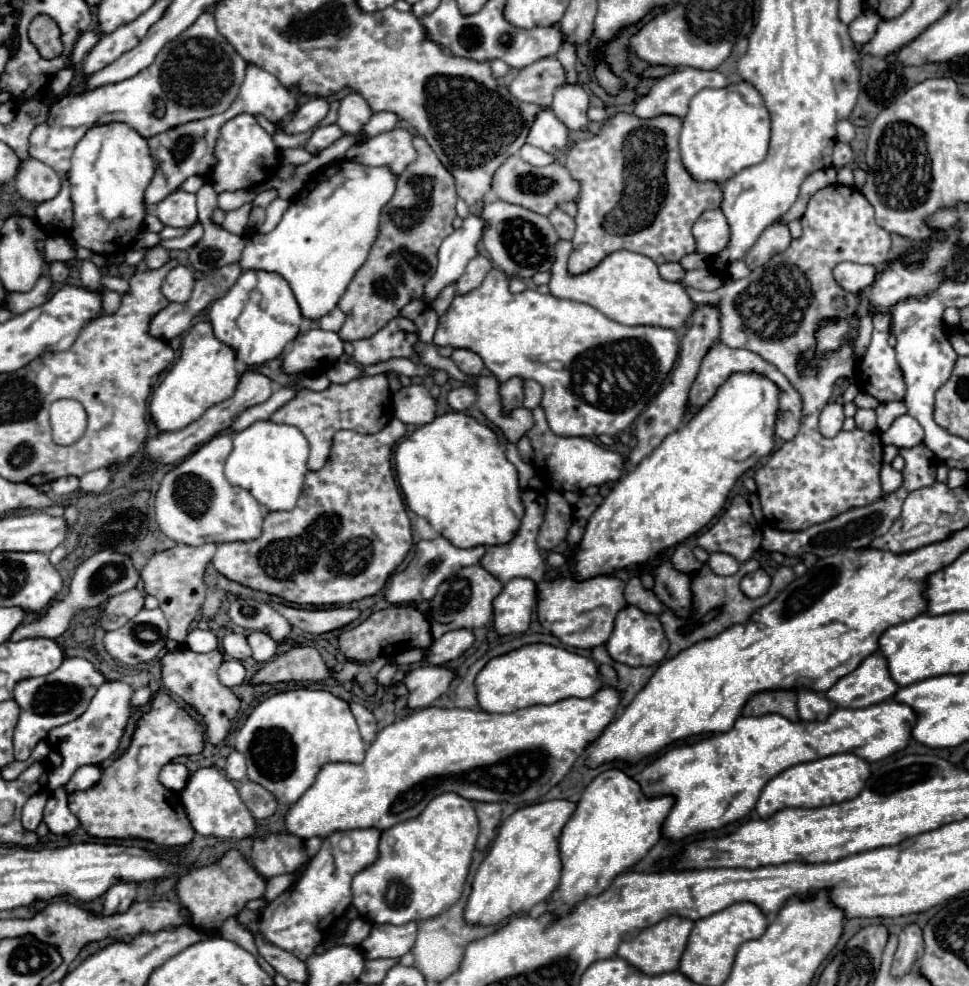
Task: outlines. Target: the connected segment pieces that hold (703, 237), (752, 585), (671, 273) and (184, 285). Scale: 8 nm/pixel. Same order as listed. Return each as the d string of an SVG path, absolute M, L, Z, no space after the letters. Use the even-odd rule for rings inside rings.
M722 210L704 212L696 220L692 234L696 238L696 244L698 244L696 250L698 252L714 256L720 250L728 248L728 222L726 222Z
M758 568L758 570L754 570L742 578L740 588L748 598L758 598L758 596L768 592L770 584L772 584L772 578L762 568Z
M676 262L676 264L660 264L660 274L666 280L682 280L686 270Z
M176 266L168 272L168 276L162 282L162 294L170 302L186 302L194 288L194 274L186 266Z

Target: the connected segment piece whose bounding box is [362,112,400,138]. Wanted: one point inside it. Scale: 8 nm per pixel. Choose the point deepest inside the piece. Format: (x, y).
(381, 121)

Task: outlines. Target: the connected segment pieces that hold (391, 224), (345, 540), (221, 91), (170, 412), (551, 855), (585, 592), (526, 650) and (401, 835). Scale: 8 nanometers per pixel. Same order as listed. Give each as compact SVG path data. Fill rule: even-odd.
M422 136L414 138L414 148L418 150L416 162L412 162L400 176L398 176L398 188L394 198L384 206L382 218L380 218L380 236L376 244L372 246L368 260L364 266L356 272L352 278L348 290L338 302L338 308L346 314L346 322L340 328L338 336L342 340L360 340L360 338L370 338L376 334L380 328L384 328L392 318L400 316L400 310L410 302L410 300L420 300L424 296L424 286L432 278L438 266L438 248L442 240L454 232L452 220L456 218L456 180L452 174L442 166L442 162L436 158L434 150L424 142Z
M392 418L384 430L362 436L352 430L338 430L328 462L318 472L308 472L304 490L290 512L268 512L262 534L252 542L224 542L212 558L214 568L226 578L248 588L276 594L288 602L304 606L350 604L354 600L376 594L394 568L406 558L412 548L410 520L392 476L390 456L392 446L406 432L406 424Z
M204 12L188 30L184 30L178 38L168 42L160 50L156 60L148 68L138 72L134 78L122 80L118 84L108 84L106 88L96 88L84 94L78 94L82 86L70 88L52 104L54 108L50 110L48 120L36 126L30 134L30 158L36 158L54 168L62 180L60 194L36 206L38 226L48 234L70 234L74 222L68 184L70 156L76 144L92 126L104 122L124 122L132 126L140 136L150 138L174 126L220 114L234 102L238 88L244 80L246 66L248 64L216 30L212 14ZM156 96L166 100L166 116L162 120L156 120L152 116Z
M198 322L182 336L180 358L164 374L152 394L152 418L160 432L176 432L198 420L210 406L228 400L236 392L236 382L240 382L240 374L236 372L236 350L224 346L212 334L210 322Z
M546 800L532 806L524 806L516 810L508 820L502 822L498 836L480 864L474 882L472 882L472 894L468 898L464 918L470 924L498 924L508 916L530 912L532 906L544 902L558 886L560 874L562 874L562 860L560 860L560 834L566 826L568 818L572 818L576 810L576 802L572 800Z
M596 576L584 582L562 578L538 584L538 620L564 644L574 648L594 648L606 644L612 634L616 614L626 606L624 582L616 576Z
M528 644L492 658L476 678L478 702L486 712L516 712L534 704L554 704L564 698L590 698L602 686L598 666L592 658L550 644Z
M440 794L416 818L382 832L378 860L352 880L352 904L374 924L406 924L426 920L456 904L462 894L478 838L478 818L470 800Z

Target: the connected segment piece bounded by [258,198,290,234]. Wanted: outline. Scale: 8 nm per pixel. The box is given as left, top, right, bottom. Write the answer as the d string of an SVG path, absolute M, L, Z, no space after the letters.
M276 198L276 200L272 200L270 202L270 206L266 208L266 222L258 228L258 232L270 232L270 230L274 230L276 228L276 224L280 222L280 218L282 218L282 214L286 212L286 208L288 208L288 200L282 200L282 198Z

